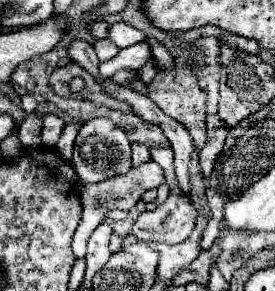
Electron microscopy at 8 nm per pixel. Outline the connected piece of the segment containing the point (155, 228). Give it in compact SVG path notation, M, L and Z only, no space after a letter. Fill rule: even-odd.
M156 148L150 152L152 158L162 166L164 174L166 174L166 182L168 182L168 188L170 188L170 196L168 200L158 206L154 212L148 212L144 210L136 222L134 222L134 234L144 240L144 242L162 242L162 244L180 244L184 242L192 228L194 228L194 222L196 222L196 210L192 206L192 202L186 202L186 198L182 198L180 190L178 190L178 180L174 178L174 166L172 166L172 150L168 148Z

